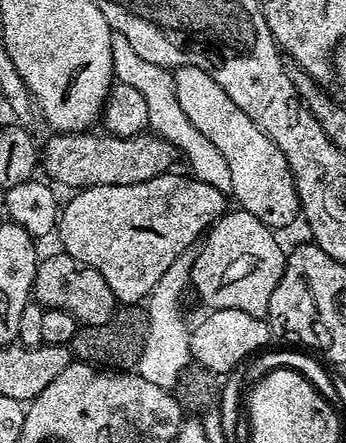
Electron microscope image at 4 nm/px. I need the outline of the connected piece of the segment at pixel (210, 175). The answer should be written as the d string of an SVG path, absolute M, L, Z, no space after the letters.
M112 33L111 38L111 60L113 77L121 84L133 86L141 91L142 98L146 101L148 128L161 139L168 140L186 156L190 164L189 171L196 179L205 182L208 186L214 186L220 192L228 194L232 191L230 166L226 163L226 158L201 131L190 123L186 114L182 111L182 106L178 103L177 95L174 94L171 75L163 68L152 62L147 62L138 56L131 49L130 42L126 36Z

